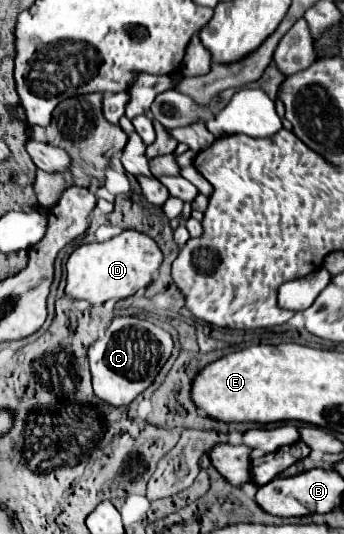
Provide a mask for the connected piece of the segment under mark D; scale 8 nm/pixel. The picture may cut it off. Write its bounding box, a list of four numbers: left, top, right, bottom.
[65,231,163,305]

